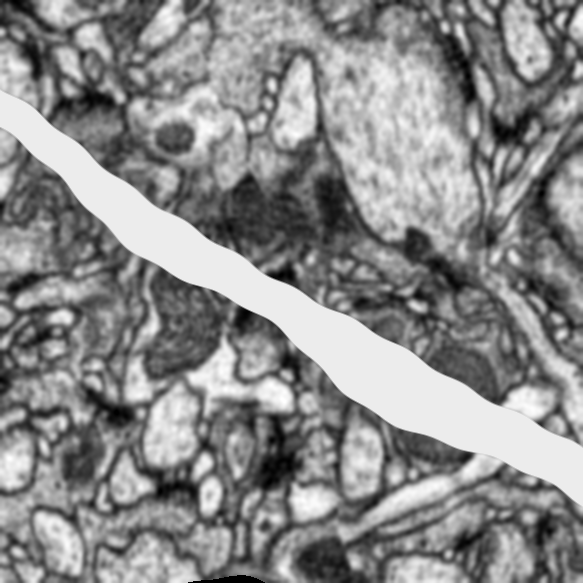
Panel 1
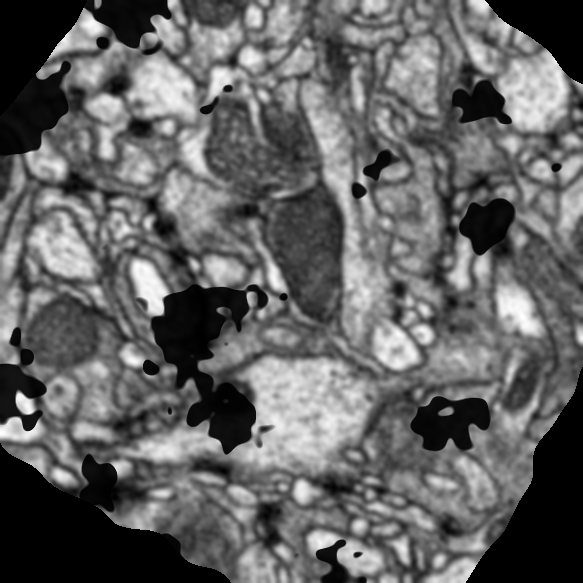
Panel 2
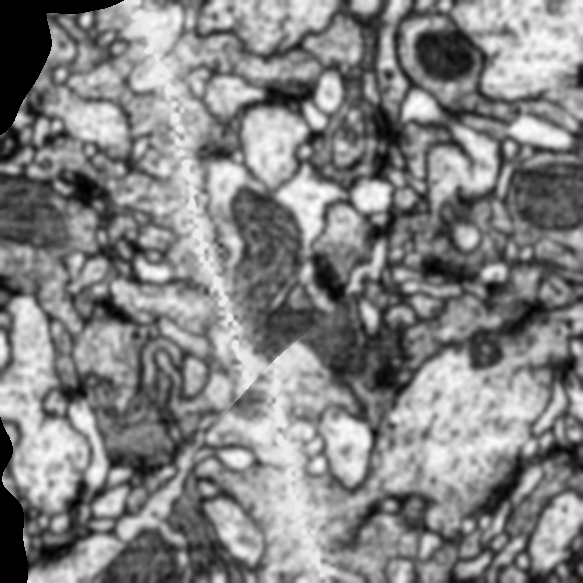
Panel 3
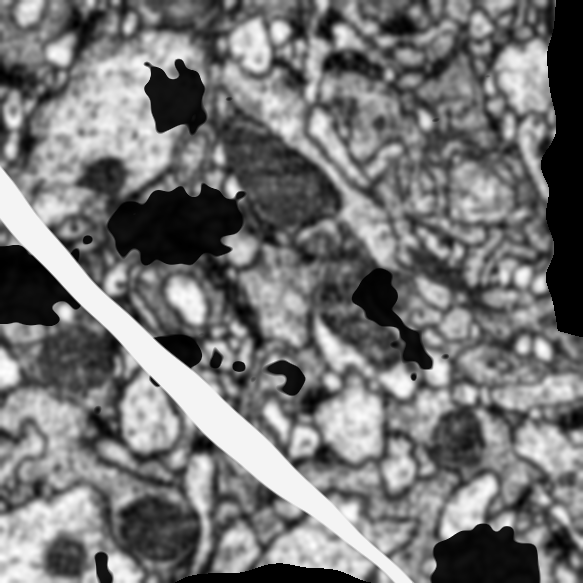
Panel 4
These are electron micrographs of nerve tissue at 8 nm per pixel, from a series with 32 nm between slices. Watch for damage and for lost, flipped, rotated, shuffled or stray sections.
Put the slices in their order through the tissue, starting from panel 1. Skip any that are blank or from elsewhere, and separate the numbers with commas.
1, 3, 2, 4

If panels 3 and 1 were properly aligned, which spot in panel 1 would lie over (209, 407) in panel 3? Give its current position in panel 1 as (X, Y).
(160, 163)

